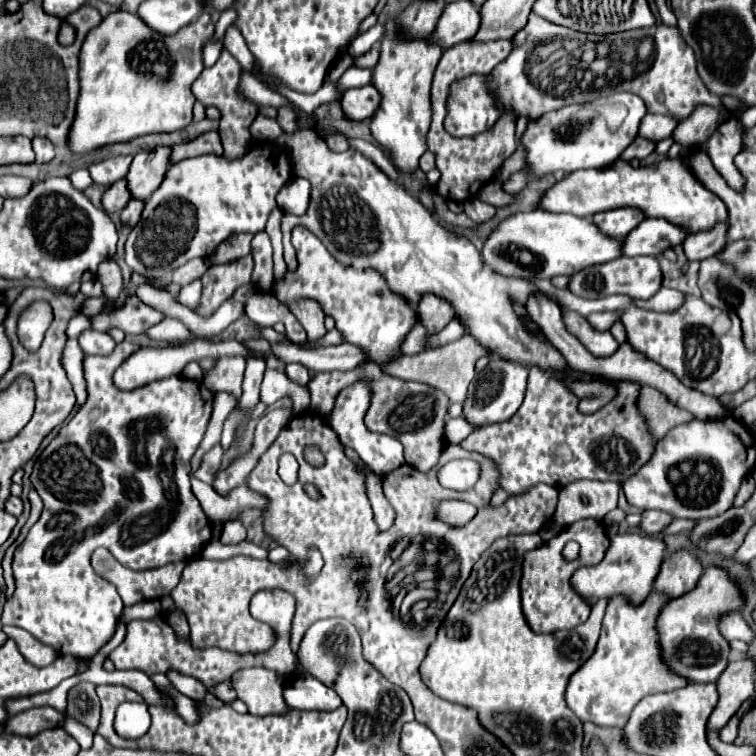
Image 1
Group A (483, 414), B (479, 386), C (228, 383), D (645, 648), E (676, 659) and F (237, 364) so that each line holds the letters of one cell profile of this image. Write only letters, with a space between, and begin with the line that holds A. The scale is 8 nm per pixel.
A B
C F
D
E

